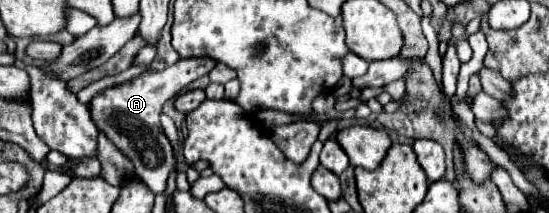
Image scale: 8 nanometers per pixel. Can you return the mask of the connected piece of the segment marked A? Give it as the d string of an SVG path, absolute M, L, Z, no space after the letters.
M179 59L175 65L163 71L145 71L133 81L113 85L91 99L91 115L95 125L107 133L107 137L115 143L117 149L121 149L121 153L131 159L135 173L147 183L147 187L151 187L155 195L165 191L167 179L177 167L173 147L159 123L161 107L165 101L173 99L173 95L177 95L187 83L207 75L213 67L213 59Z

